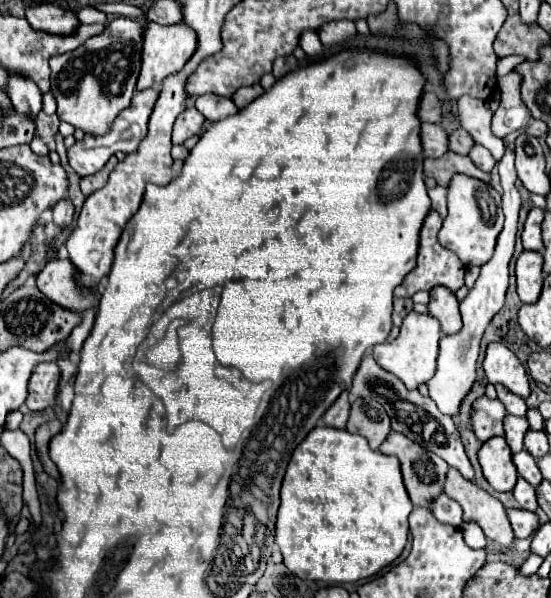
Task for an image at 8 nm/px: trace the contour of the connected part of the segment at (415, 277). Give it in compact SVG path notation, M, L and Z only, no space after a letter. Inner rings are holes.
M435 210L429 212L429 216L423 222L421 228L421 250L417 256L417 268L403 280L401 286L395 288L395 296L397 298L411 298L415 292L419 290L431 290L435 286L447 286L451 292L457 292L457 288L463 286L463 276L465 276L465 264L457 258L457 254L453 254L451 250L443 248L437 239L438 231L442 226L443 220Z

